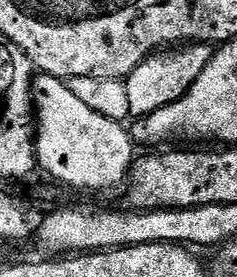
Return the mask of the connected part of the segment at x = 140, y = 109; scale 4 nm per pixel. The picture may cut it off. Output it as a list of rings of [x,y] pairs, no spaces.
[[[195,43],[182,46],[180,49],[162,49],[142,61],[124,80],[127,89],[127,105],[133,117],[144,117],[171,105],[176,99],[183,98],[195,85],[199,73],[207,69],[214,48],[207,43]]]

